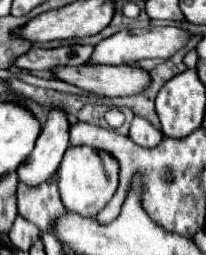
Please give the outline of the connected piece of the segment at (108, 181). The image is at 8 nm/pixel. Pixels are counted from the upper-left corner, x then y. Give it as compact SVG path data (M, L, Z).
M89 145L69 147L57 171L57 183L59 183L63 205L67 207L69 213L95 217L117 191L119 163L113 155L109 155L109 151L103 151L103 149L95 149Z

